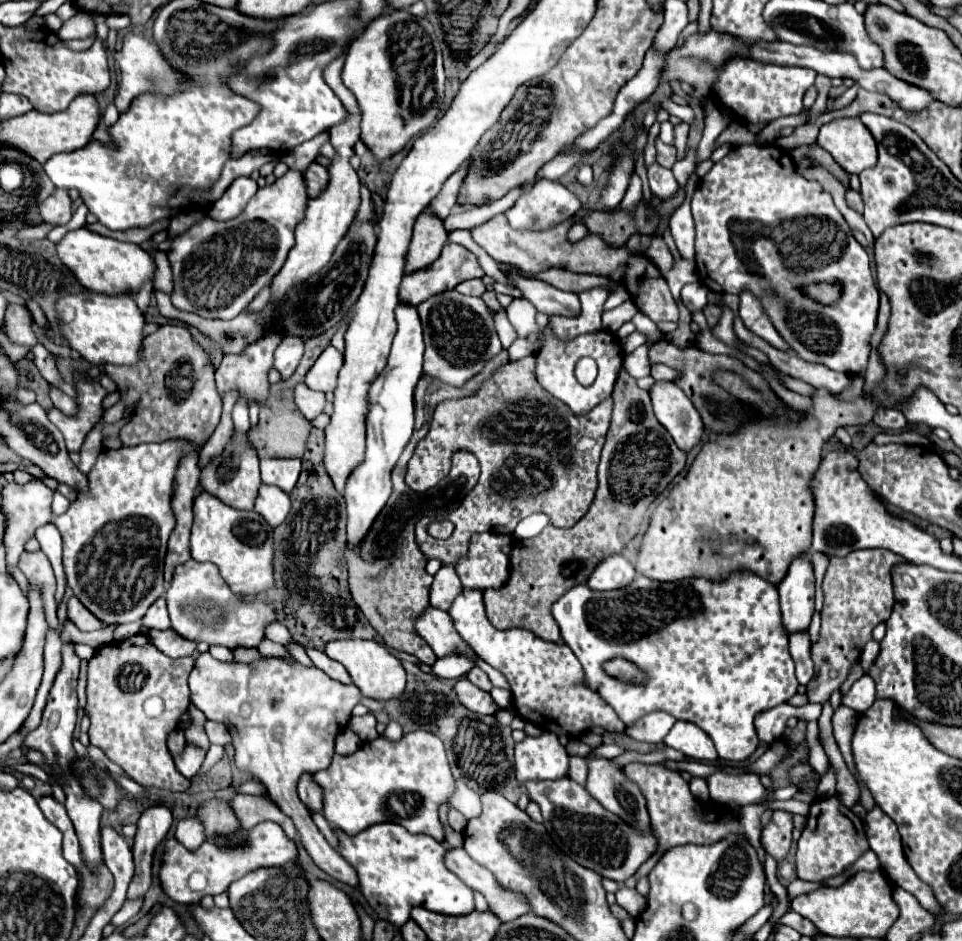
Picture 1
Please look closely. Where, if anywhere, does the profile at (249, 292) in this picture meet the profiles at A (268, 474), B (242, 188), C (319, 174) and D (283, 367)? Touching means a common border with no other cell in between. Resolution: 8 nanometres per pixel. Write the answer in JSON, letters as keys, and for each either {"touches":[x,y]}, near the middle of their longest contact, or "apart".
{"A":"apart","B":{"touches":[237,215]},"C":{"touches":[304,185]},"D":"apart"}

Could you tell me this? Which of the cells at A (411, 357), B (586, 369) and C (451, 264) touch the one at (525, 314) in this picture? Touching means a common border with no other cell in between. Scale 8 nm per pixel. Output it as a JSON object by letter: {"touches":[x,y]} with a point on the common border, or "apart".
{"A":"apart","B":"apart","C":"apart"}

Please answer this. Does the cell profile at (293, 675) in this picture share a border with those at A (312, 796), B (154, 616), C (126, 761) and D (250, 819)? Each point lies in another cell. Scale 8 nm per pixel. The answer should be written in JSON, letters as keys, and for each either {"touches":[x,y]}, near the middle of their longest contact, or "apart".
{"A":{"touches":[297,792]},"B":"apart","C":{"touches":[187,681]},"D":{"touches":[286,815]}}

